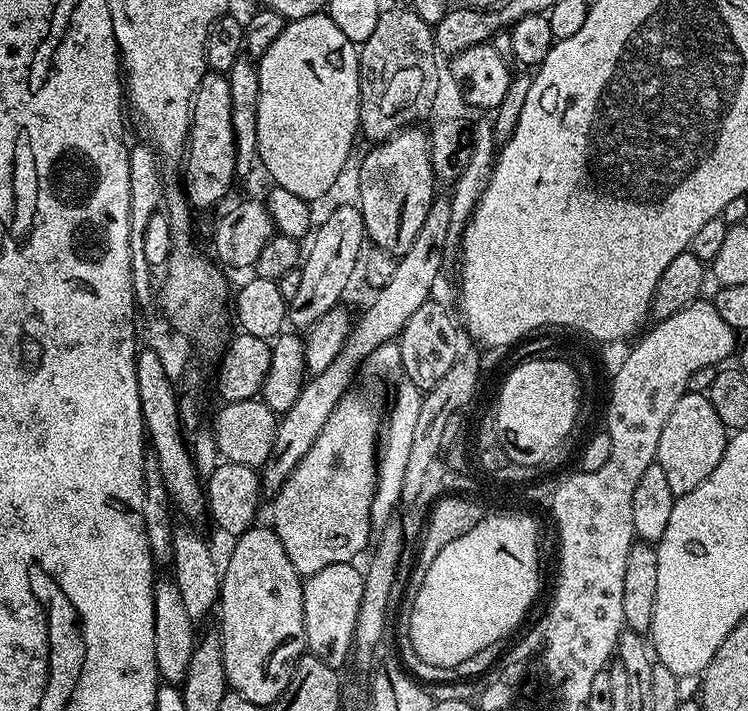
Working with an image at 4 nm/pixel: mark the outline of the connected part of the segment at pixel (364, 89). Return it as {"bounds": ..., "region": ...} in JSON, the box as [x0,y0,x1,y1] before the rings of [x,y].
{"bounds":[359,6,438,142],"region":[[[407,6],[385,7],[374,34],[359,45],[360,131],[368,142],[389,140],[395,132],[420,122],[432,111],[438,87],[438,53],[433,25],[422,22]]]}

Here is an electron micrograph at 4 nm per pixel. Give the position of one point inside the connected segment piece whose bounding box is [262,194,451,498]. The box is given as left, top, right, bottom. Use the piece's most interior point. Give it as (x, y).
(411, 285)

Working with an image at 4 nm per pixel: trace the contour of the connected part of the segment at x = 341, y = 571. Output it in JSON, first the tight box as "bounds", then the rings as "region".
{"bounds":[304,563,364,670],"region":[[[355,563],[326,566],[318,574],[304,580],[304,629],[306,648],[311,655],[322,658],[326,666],[337,670],[350,660],[354,649],[354,626],[358,622],[358,606],[362,606],[364,573]]]}

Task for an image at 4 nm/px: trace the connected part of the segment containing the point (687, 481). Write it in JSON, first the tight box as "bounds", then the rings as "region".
{"bounds":[656,391,729,497],"region":[[[687,391],[682,398],[678,398],[678,406],[674,406],[670,418],[666,418],[666,427],[662,430],[662,438],[658,438],[656,451],[656,465],[665,472],[670,490],[676,497],[690,494],[690,490],[695,490],[702,482],[706,482],[706,478],[710,478],[714,466],[718,466],[722,459],[722,450],[726,450],[729,435],[729,429],[724,427],[722,418],[718,418],[714,406],[710,406],[705,393]]]}

